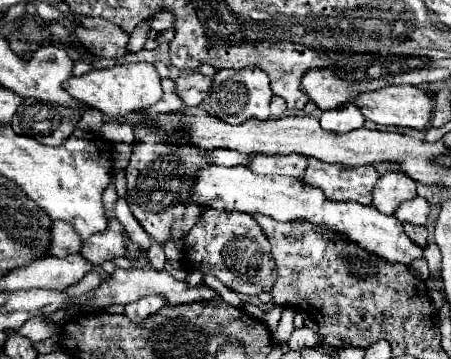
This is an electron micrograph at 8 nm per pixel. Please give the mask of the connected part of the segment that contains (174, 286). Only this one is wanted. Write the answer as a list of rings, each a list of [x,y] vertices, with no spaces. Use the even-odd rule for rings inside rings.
[[[147,266],[145,270],[123,270],[117,268],[115,274],[101,282],[101,286],[97,290],[93,290],[93,298],[89,300],[87,308],[107,308],[111,304],[129,304],[129,302],[137,302],[137,298],[149,296],[149,294],[159,294],[167,300],[167,304],[191,304],[191,302],[211,302],[215,298],[219,298],[219,292],[215,292],[213,288],[199,284],[195,288],[191,288],[187,282],[175,280],[169,272],[161,270],[153,270],[151,266]]]

